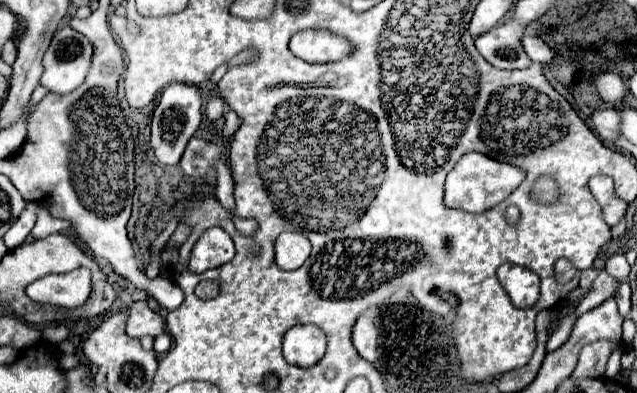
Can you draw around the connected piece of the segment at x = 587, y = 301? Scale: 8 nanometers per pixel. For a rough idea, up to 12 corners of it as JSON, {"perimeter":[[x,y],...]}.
{"perimeter":[[608,272],[578,304],[578,316],[598,308],[614,294],[618,280]]}

